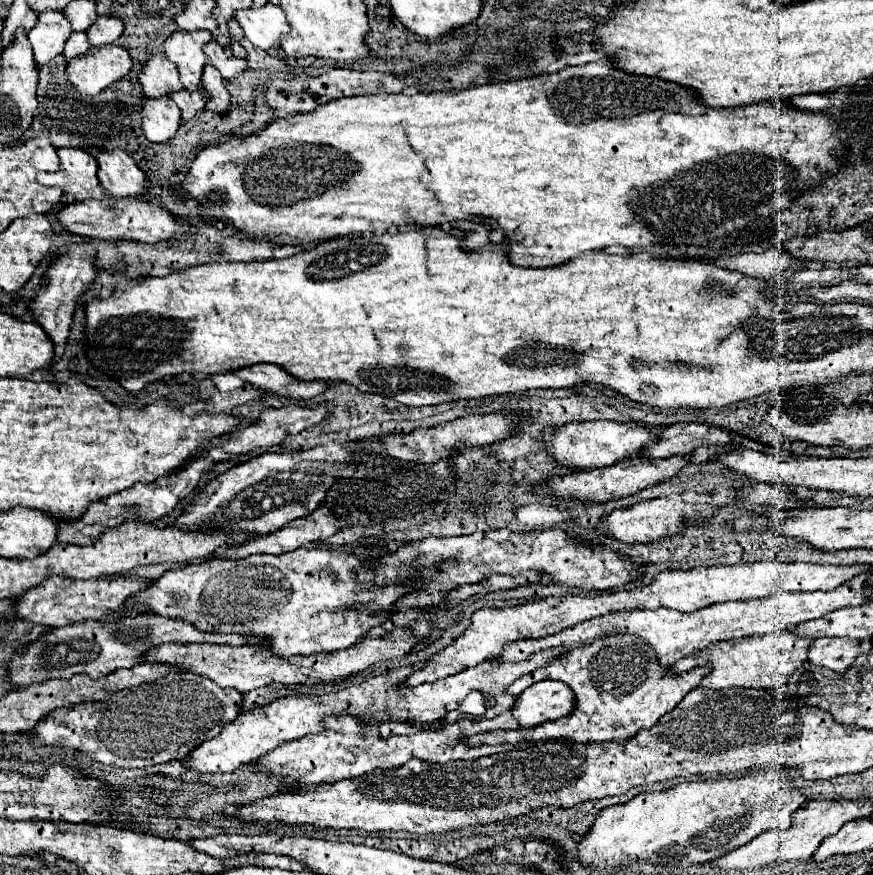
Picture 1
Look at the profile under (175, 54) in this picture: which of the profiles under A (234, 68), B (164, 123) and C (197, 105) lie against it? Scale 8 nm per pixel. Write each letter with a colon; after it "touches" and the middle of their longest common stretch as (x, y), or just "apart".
A: touches (204, 51)
B: apart
C: touches (191, 90)

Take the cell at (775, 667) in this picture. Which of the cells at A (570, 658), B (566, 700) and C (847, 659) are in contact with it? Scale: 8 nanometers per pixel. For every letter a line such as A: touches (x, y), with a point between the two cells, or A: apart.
A: touches (691, 670)
B: apart
C: touches (807, 650)

